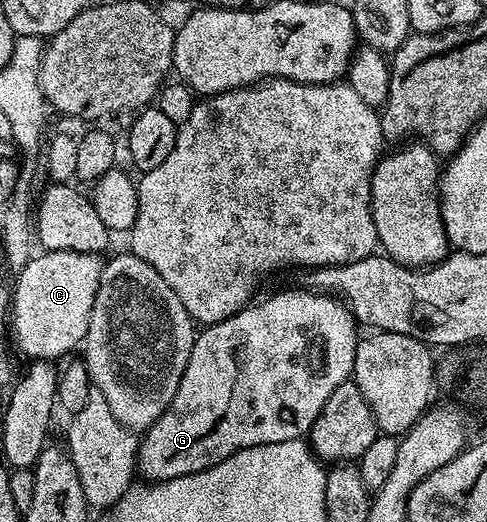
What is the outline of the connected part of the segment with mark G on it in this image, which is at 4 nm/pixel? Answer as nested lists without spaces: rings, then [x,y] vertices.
[[[314,290],[302,291],[275,292],[260,304],[252,302],[237,314],[206,325],[196,335],[173,402],[139,440],[137,472],[144,481],[197,474],[246,448],[298,440],[310,433],[317,414],[329,402],[329,394],[341,382],[352,379],[361,332],[342,300]]]

